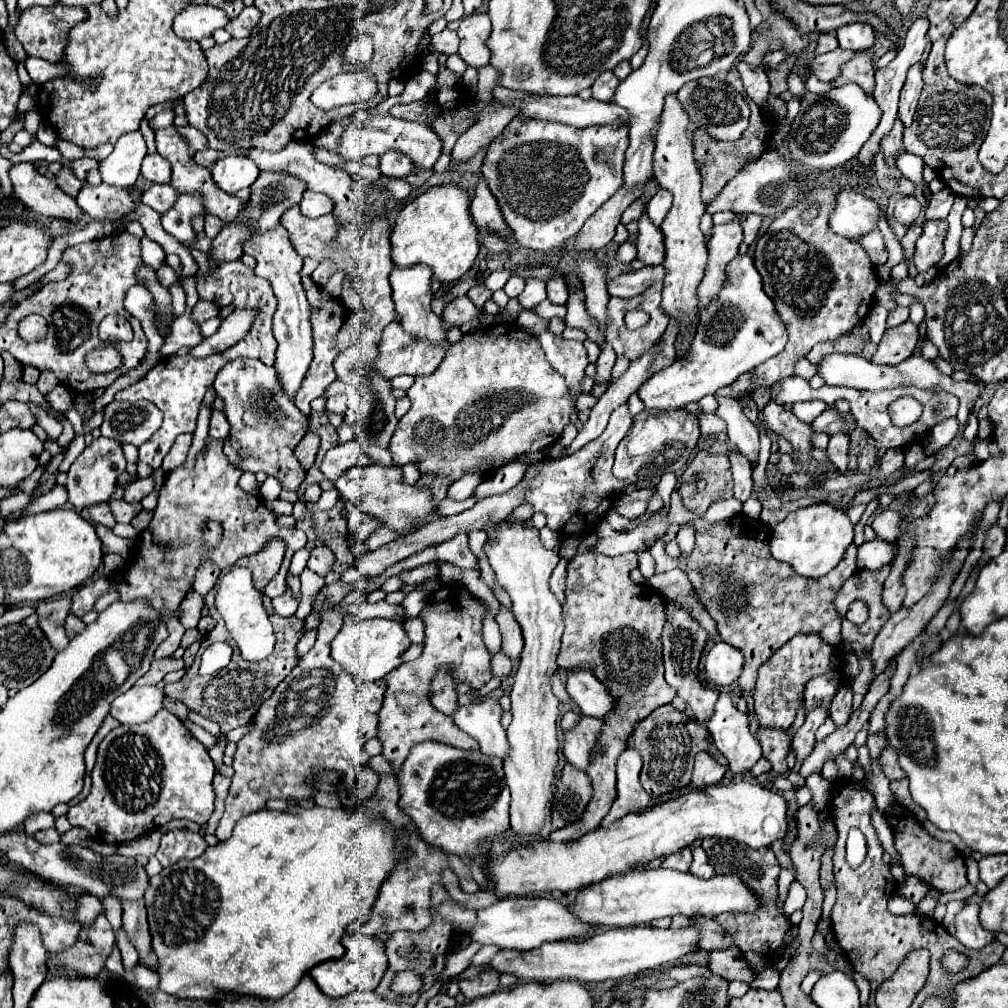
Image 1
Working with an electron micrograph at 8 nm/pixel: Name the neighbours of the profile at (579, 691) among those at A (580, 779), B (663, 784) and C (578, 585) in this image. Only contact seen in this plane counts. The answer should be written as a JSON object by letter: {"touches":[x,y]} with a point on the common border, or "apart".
{"A":"apart","B":"apart","C":{"touches":[609,692]}}

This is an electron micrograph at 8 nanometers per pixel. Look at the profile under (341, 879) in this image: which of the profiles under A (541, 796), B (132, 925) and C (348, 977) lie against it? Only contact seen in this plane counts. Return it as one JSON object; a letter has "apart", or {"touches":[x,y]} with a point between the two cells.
{"A":"apart","B":{"touches":[151,935]},"C":{"touches":[332,959]}}

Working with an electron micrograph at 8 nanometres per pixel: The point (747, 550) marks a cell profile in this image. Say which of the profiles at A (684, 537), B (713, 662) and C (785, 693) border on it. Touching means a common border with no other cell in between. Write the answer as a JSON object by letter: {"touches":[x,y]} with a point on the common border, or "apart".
{"A":{"touches":[690,552]},"B":{"touches":[740,651]},"C":{"touches":[784,644]}}

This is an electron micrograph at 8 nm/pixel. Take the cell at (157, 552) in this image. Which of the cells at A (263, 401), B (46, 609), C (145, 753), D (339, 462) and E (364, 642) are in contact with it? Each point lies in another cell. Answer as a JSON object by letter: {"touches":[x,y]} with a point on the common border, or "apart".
{"A":{"touches":[233,463]},"B":{"touches":[69,604]},"C":"apart","D":"apart","E":"apart"}

